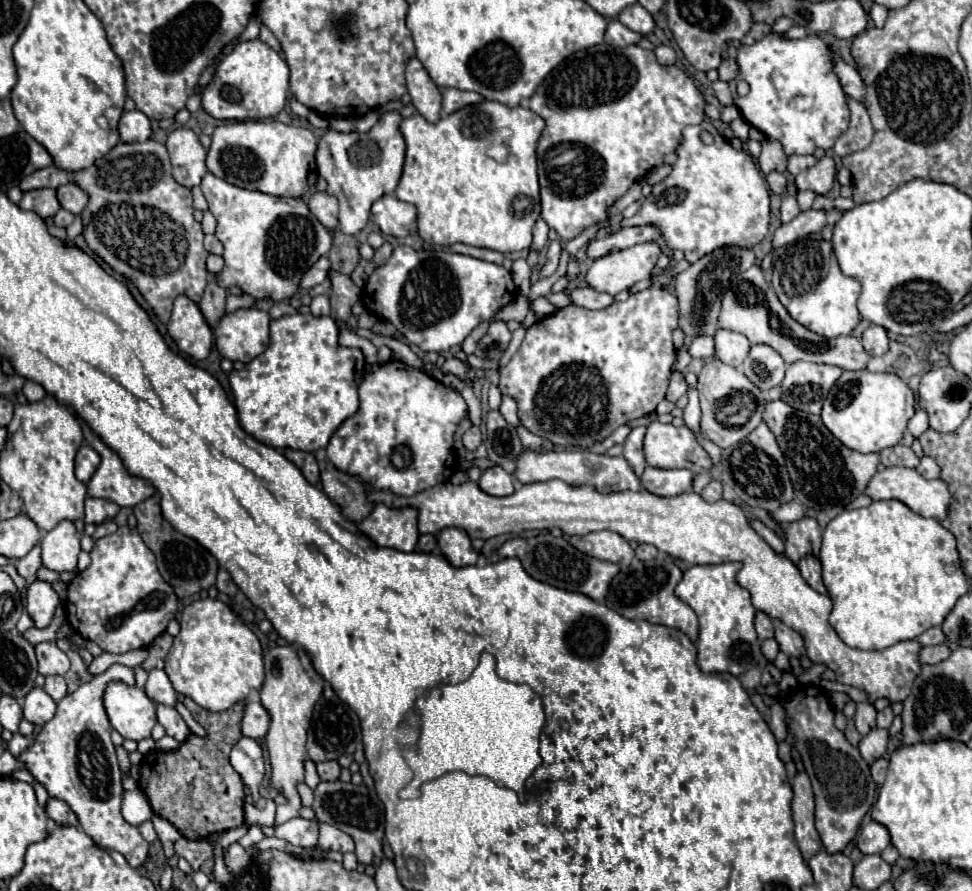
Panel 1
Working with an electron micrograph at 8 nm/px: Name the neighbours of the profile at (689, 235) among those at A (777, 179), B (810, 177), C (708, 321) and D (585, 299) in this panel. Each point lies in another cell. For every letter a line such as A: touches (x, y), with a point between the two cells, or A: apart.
A: touches (767, 186)
B: apart
C: touches (722, 247)
D: apart

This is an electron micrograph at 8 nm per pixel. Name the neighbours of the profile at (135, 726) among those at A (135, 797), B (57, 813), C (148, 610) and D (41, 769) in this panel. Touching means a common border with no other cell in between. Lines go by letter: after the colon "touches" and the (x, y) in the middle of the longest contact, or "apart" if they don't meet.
A: apart
B: apart
C: apart
D: touches (103, 694)

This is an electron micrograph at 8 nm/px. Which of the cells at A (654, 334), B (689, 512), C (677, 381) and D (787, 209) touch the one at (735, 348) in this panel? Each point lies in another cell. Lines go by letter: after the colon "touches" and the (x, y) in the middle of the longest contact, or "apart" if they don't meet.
A: apart
B: apart
C: apart
D: apart

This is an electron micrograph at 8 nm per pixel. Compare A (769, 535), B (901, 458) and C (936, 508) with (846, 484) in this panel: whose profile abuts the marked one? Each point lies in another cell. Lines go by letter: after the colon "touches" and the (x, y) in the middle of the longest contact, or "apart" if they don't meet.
A: apart
B: touches (879, 459)
C: touches (870, 479)

